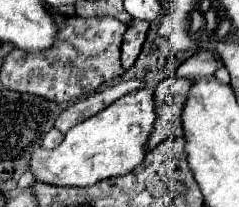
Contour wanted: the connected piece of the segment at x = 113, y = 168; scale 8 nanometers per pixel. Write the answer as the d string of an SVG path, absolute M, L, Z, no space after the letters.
M143 86L115 100L111 106L87 118L85 122L73 126L65 134L65 140L55 150L37 148L31 156L29 170L33 172L37 182L57 186L91 186L97 180L125 176L137 164L143 162L147 154L149 136L155 130L155 120L157 120L155 90Z

